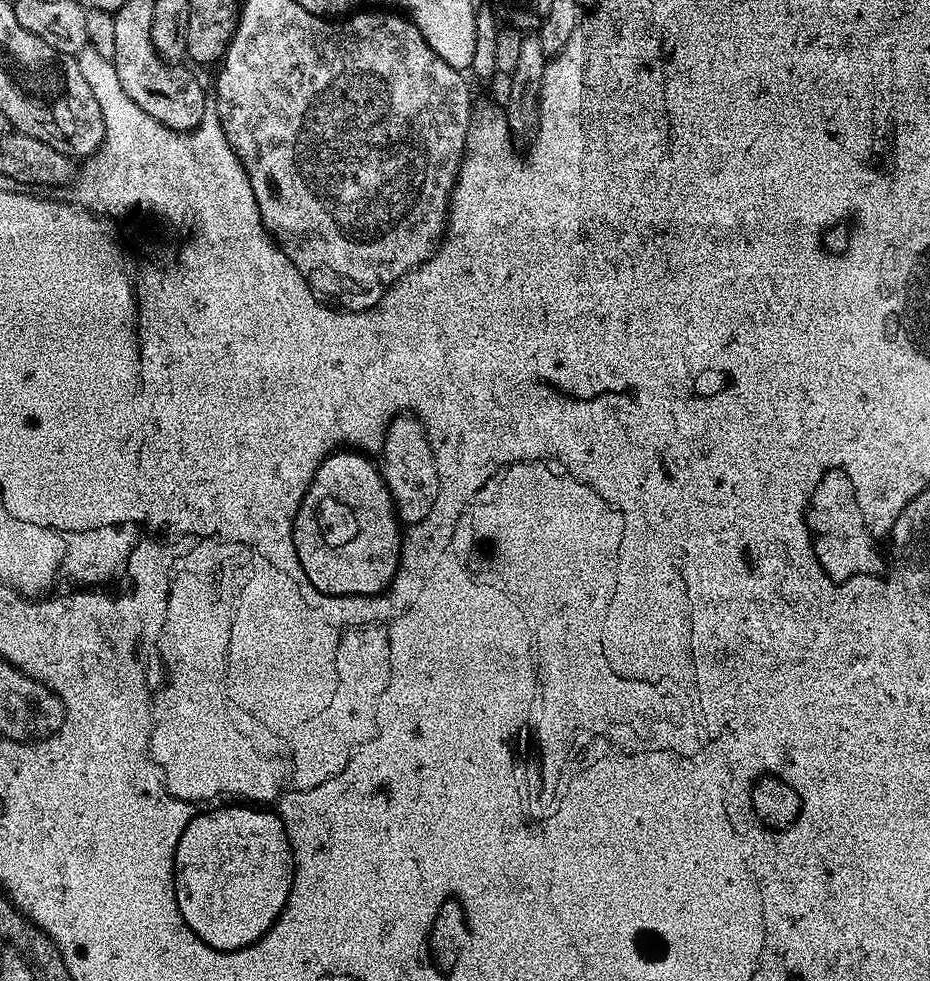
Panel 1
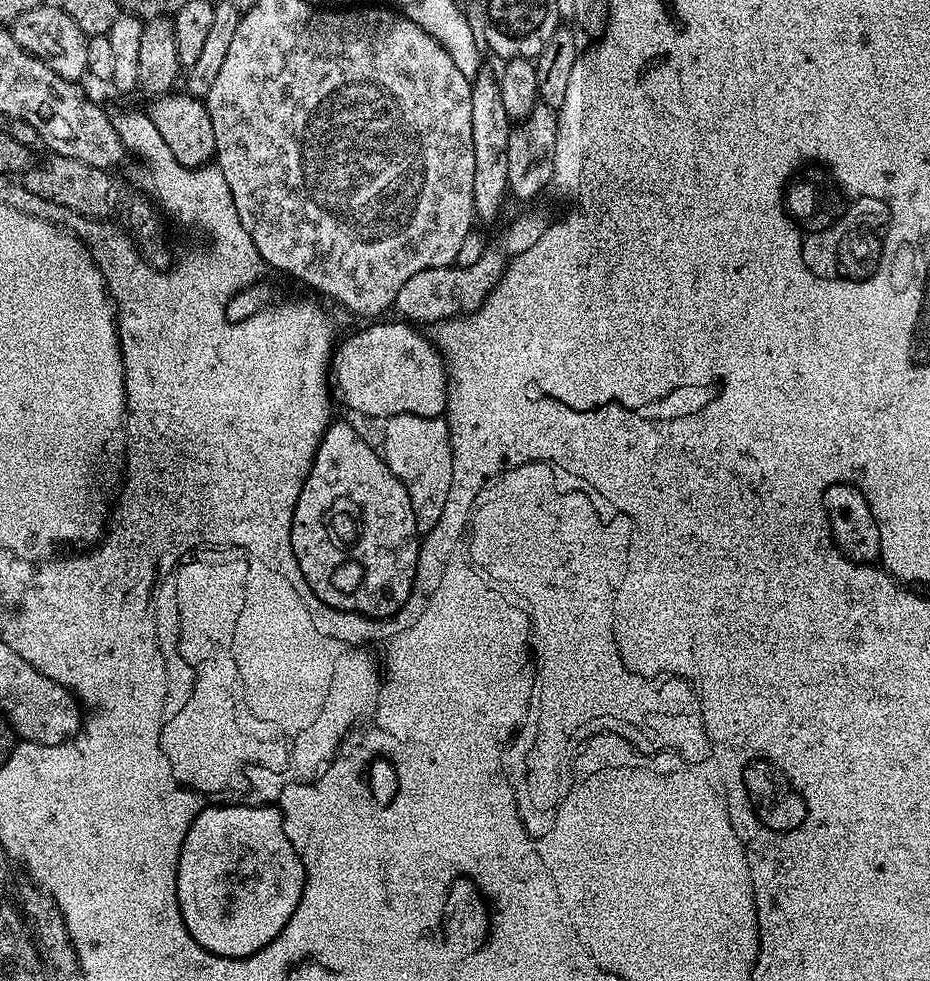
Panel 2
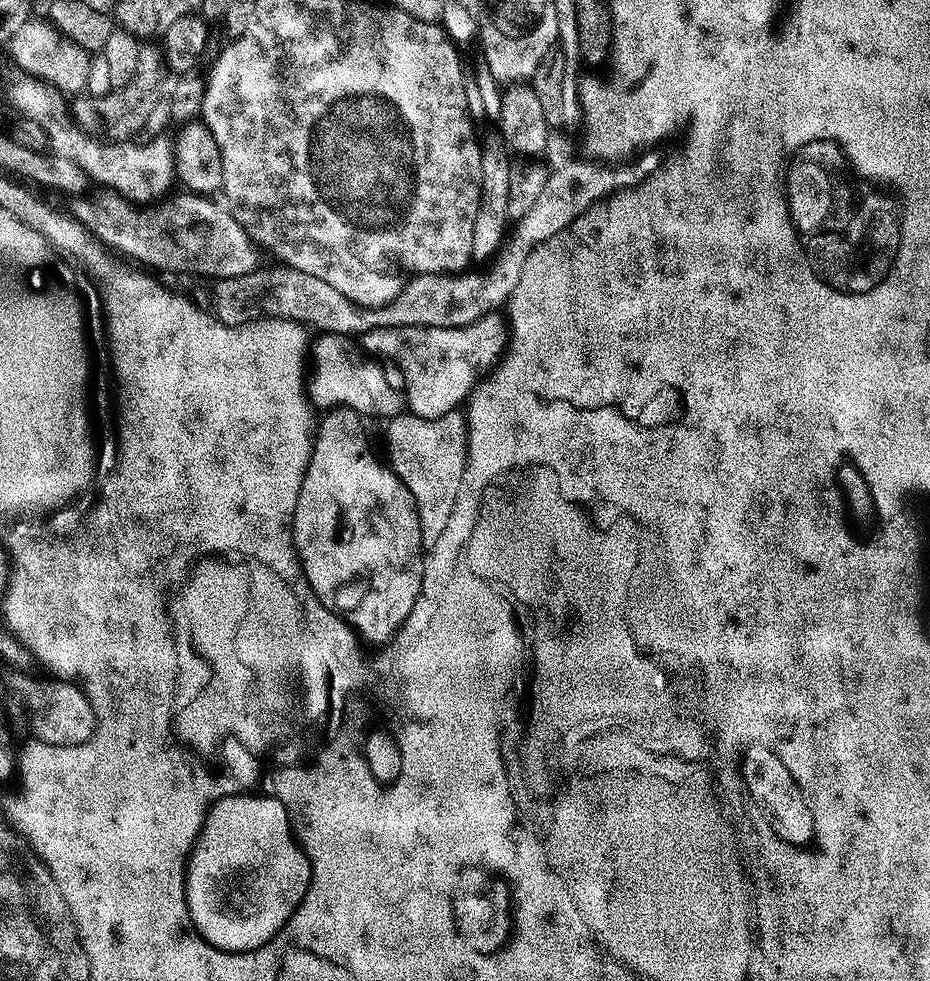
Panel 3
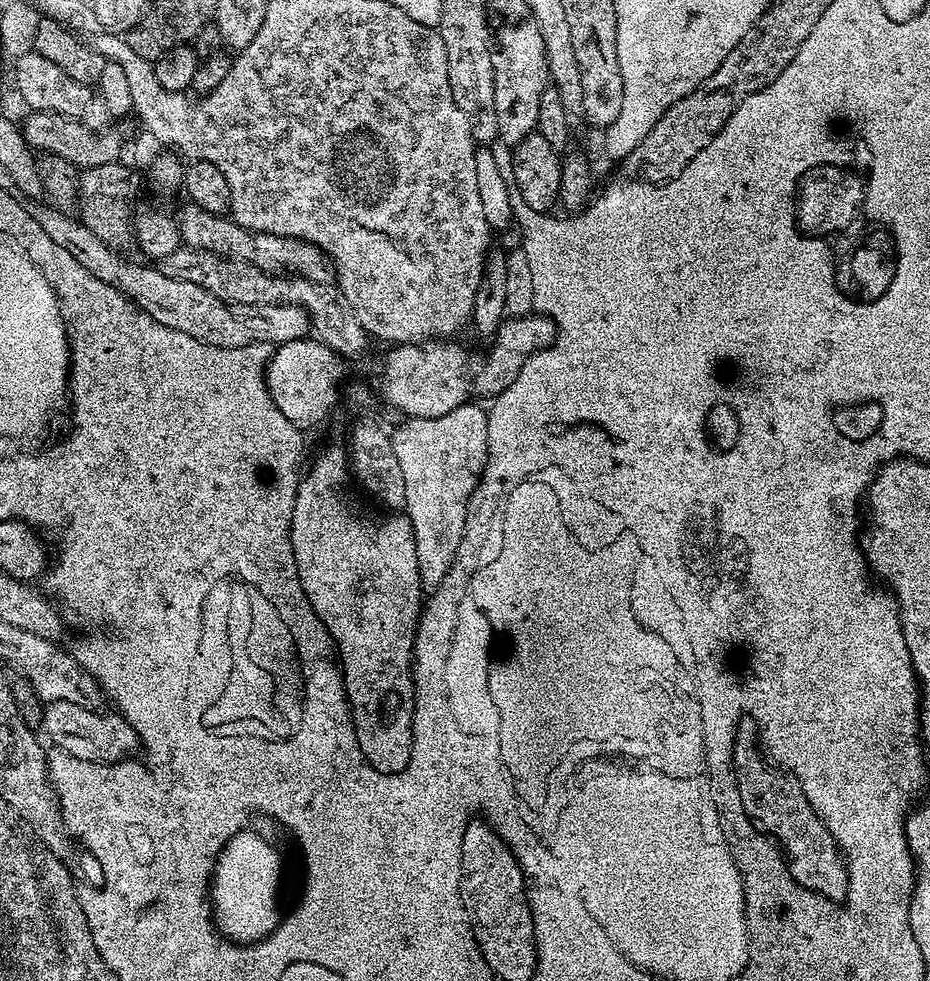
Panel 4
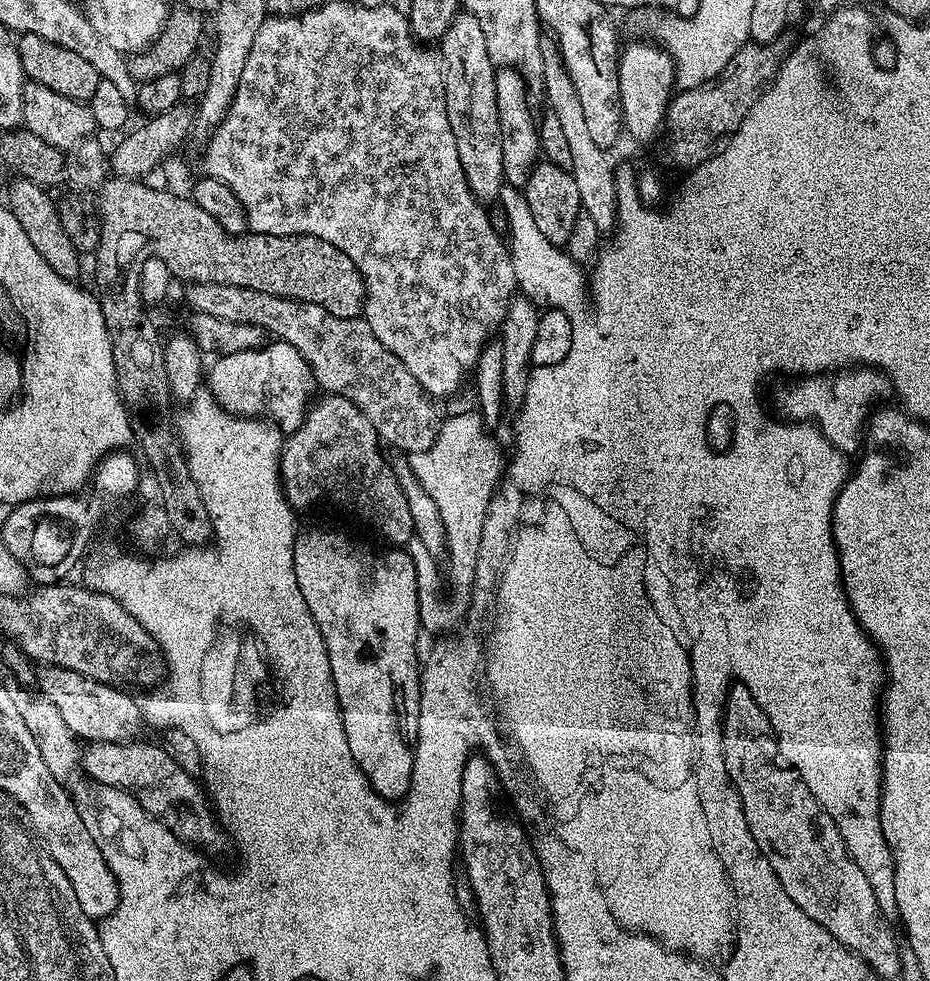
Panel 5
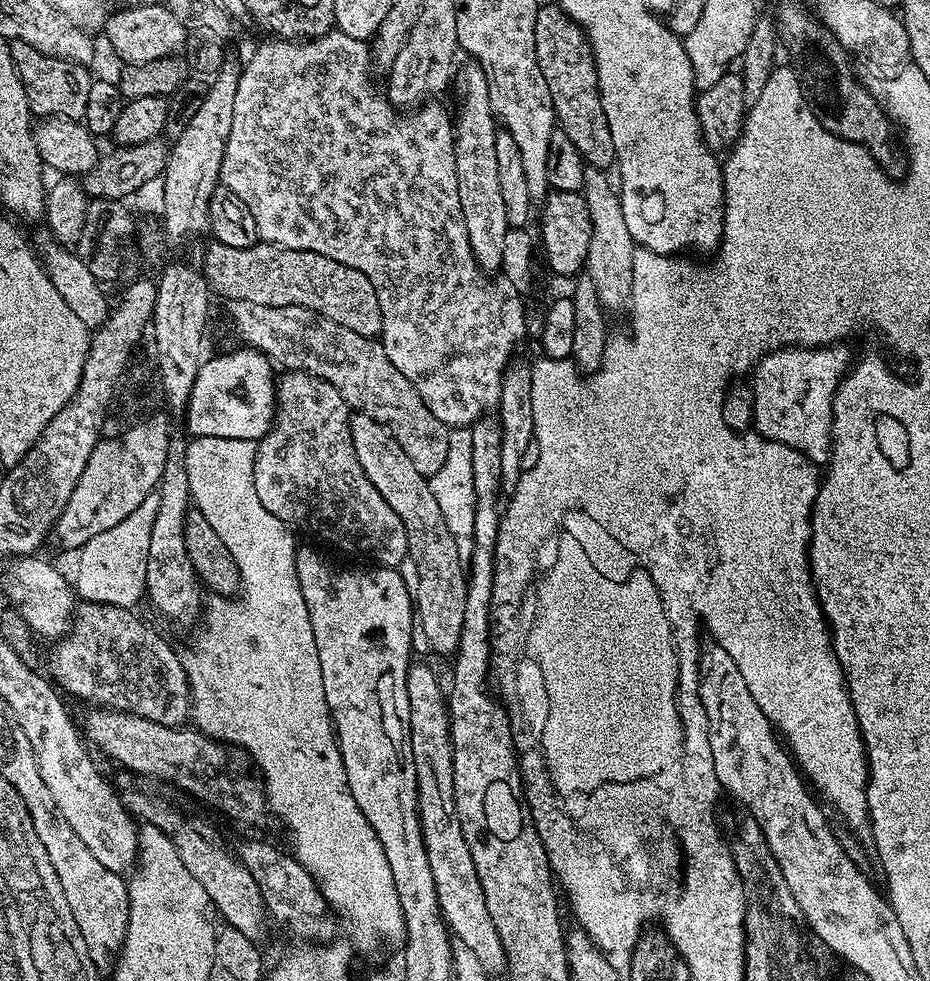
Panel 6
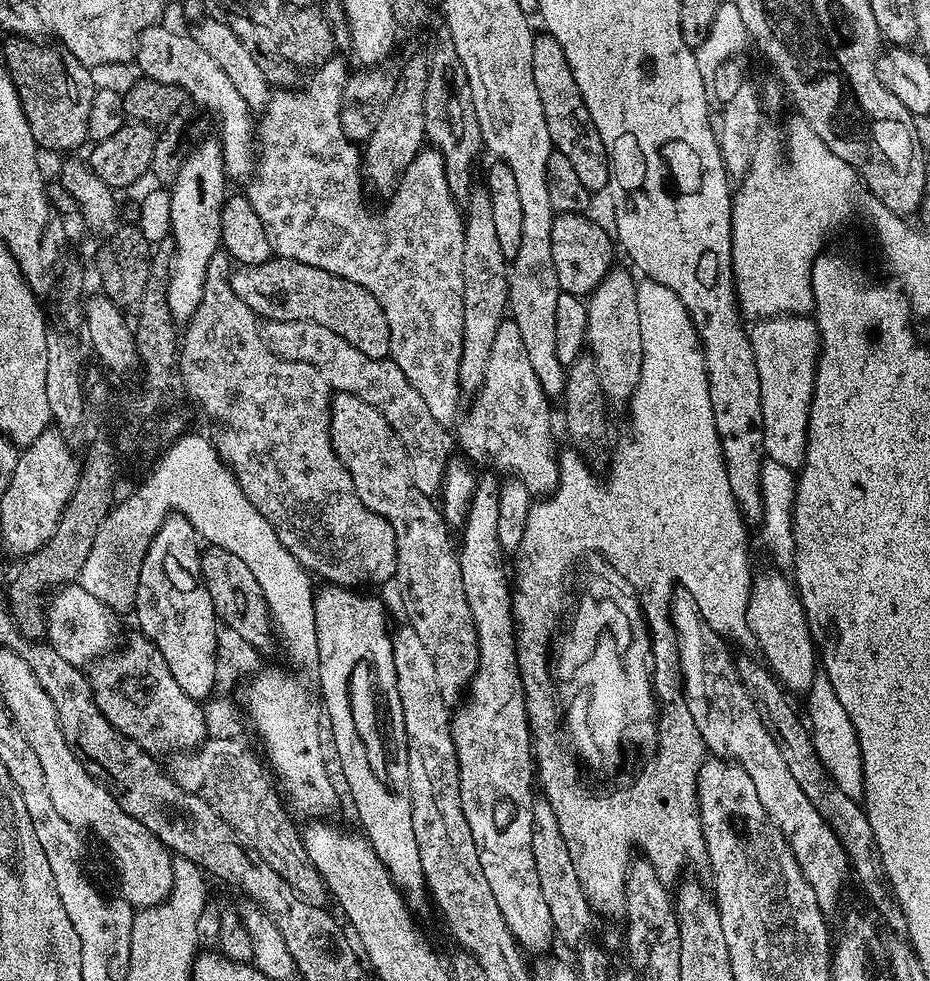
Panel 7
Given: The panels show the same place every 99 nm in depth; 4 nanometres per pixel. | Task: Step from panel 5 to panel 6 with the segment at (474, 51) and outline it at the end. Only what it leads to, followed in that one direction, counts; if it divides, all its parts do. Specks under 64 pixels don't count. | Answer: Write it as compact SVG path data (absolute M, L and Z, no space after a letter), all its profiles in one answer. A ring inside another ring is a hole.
M475 62L467 63L461 68L459 65L454 76L454 88L456 86L456 92L460 95L460 113L454 116L454 166L458 174L458 202L462 202L462 218L466 222L466 234L470 238L470 250L476 265L485 274L496 274L501 271L502 249L510 227L498 183L498 153L494 151L498 121L492 113L483 70Z

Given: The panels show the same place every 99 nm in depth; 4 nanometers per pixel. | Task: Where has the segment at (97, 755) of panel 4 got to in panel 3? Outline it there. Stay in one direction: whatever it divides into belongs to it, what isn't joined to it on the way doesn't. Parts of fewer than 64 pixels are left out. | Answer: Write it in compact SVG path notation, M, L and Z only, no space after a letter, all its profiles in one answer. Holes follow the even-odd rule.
M28 670L10 672L8 688L18 699L24 700L24 708L28 711L28 724L32 727L33 734L45 746L70 746L92 738L92 731L96 729L96 714L82 689L59 678L43 680L40 676L31 676L31 671Z

